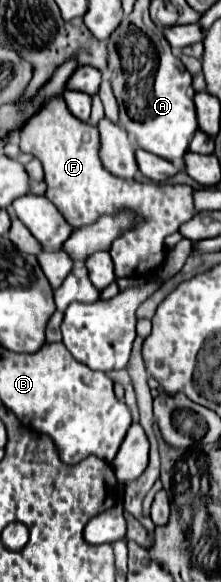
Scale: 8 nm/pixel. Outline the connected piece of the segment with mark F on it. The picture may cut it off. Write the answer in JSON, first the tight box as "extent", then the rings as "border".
{"extent":[20,100,196,278],"border":[[[64,100],[50,102],[50,106],[46,106],[46,110],[42,110],[42,114],[38,114],[38,118],[34,118],[34,122],[30,122],[30,126],[22,128],[20,150],[30,152],[32,156],[36,156],[42,162],[44,182],[48,186],[46,198],[58,208],[58,212],[66,218],[66,222],[74,230],[94,224],[102,216],[116,216],[124,210],[132,212],[132,216],[134,216],[132,228],[124,230],[122,236],[118,236],[110,248],[110,256],[112,256],[114,268],[116,268],[116,278],[156,276],[156,272],[160,270],[160,266],[166,260],[166,244],[164,244],[166,236],[178,232],[178,228],[184,222],[188,222],[190,218],[194,218],[194,214],[196,214],[194,190],[190,186],[170,186],[170,184],[154,184],[154,182],[144,184],[144,182],[132,182],[132,180],[124,180],[124,178],[110,174],[100,160],[100,132],[94,126],[88,126],[86,122],[74,118],[70,114],[70,110],[66,108]]]}

